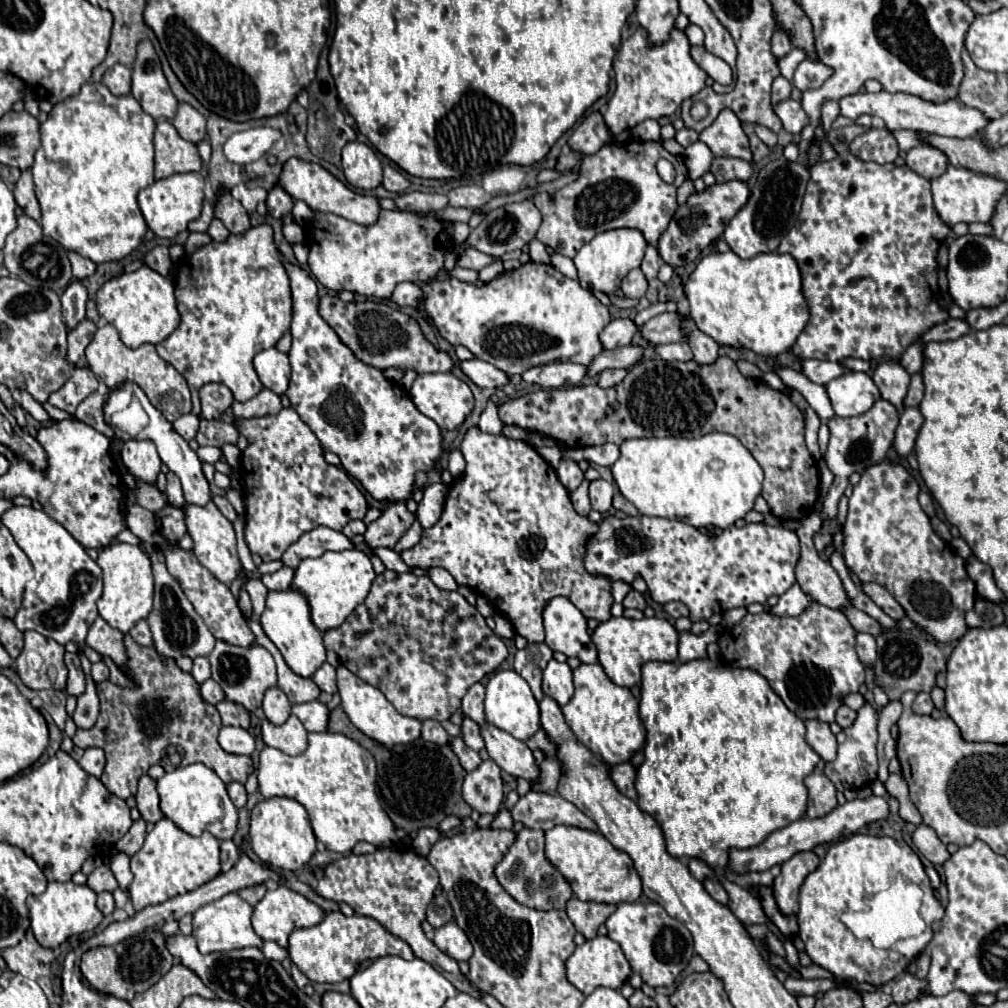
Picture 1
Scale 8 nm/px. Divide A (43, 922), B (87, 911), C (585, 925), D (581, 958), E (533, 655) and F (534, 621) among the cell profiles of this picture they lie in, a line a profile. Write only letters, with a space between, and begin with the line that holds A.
A B
C
D
E
F

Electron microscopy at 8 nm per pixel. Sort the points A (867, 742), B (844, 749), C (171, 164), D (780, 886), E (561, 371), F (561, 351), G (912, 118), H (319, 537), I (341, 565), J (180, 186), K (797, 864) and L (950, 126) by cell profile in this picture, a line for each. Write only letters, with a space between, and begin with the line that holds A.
A B
C
D K
E
F
G L
H
I
J

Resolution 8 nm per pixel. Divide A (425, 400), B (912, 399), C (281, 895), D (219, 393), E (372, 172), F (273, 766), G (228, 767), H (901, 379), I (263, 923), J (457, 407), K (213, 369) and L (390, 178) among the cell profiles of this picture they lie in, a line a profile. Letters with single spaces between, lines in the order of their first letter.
A J
B
C I
D
E
F
G
H
K
L

